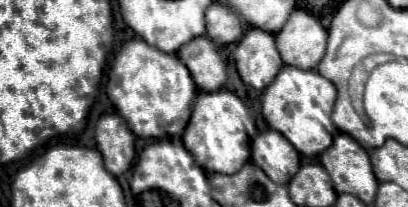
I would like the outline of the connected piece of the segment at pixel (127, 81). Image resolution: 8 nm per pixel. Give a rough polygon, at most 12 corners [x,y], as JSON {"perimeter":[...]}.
{"perimeter":[[143,39],[115,55],[107,95],[137,137],[183,133],[197,93]]}

